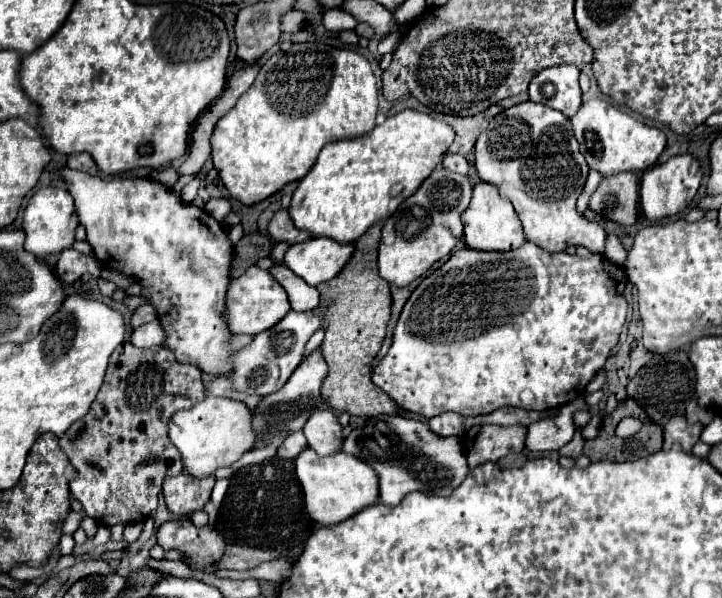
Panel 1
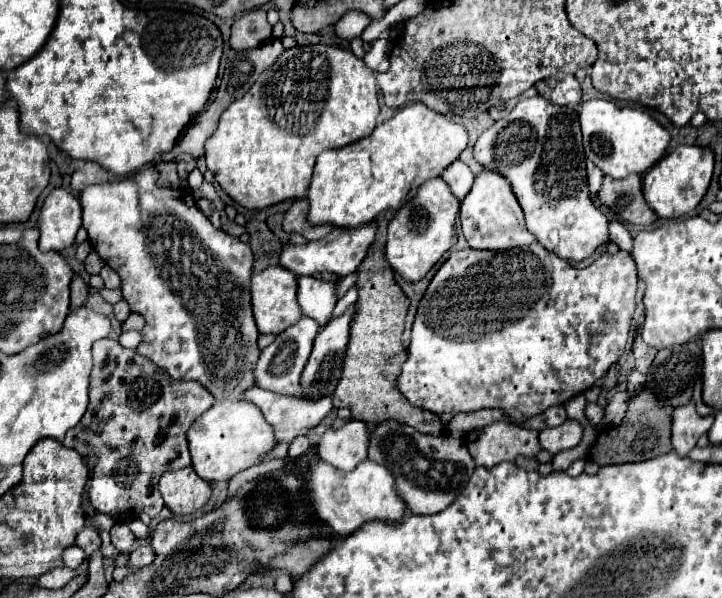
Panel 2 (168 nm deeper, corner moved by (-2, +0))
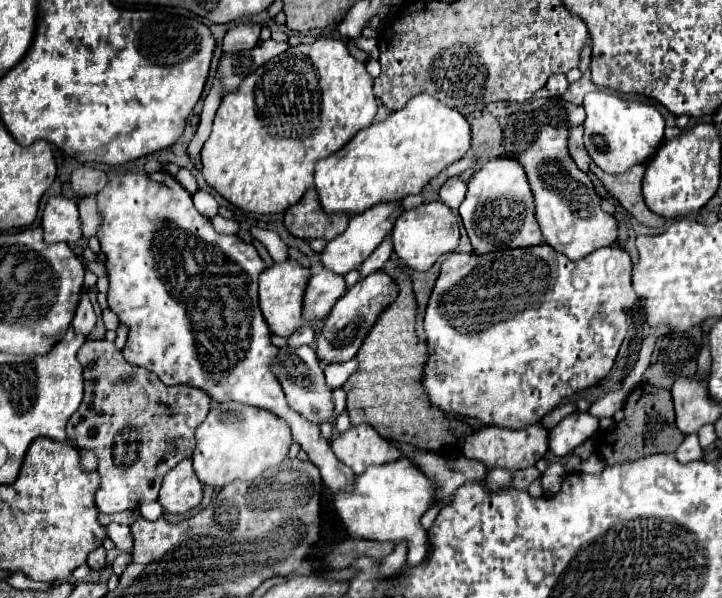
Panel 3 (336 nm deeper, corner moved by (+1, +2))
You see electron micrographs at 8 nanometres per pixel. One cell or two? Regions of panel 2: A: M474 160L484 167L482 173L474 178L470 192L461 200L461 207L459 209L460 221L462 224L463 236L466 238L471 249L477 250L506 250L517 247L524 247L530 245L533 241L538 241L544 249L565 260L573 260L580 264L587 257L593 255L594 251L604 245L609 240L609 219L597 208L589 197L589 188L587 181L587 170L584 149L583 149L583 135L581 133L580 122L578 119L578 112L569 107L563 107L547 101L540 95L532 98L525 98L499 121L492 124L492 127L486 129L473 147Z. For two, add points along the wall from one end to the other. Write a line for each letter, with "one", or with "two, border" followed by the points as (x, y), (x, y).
A: two, border (484, 170), (494, 170), (507, 181), (523, 213), (524, 224), (535, 239)

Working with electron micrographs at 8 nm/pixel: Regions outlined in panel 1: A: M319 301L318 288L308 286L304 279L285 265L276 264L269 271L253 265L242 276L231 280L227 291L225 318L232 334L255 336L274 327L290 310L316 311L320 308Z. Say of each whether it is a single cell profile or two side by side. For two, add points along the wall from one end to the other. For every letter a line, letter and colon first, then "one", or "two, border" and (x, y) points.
A: two, border (269, 270), (284, 289), (291, 309)

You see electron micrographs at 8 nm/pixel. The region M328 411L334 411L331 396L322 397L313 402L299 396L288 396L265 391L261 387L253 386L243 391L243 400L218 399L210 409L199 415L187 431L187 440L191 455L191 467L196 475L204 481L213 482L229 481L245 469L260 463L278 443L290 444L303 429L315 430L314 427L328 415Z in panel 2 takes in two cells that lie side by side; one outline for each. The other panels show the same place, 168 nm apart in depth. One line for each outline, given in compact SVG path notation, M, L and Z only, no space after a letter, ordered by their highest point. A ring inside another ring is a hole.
M253 386L243 391L243 400L251 401L260 409L262 416L273 427L276 443L290 444L303 429L315 430L314 427L328 415L328 411L334 411L331 396L322 397L313 402L299 396L288 396L265 391L261 387Z
M218 399L199 415L187 431L191 467L204 481L229 481L245 469L260 463L275 446L273 427L256 404L247 400Z

